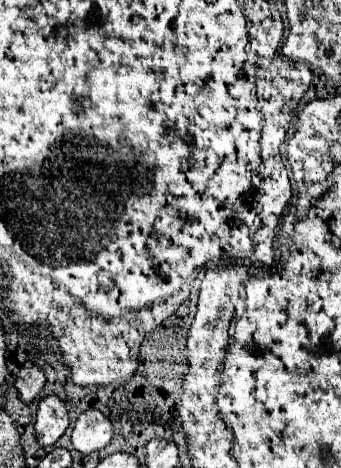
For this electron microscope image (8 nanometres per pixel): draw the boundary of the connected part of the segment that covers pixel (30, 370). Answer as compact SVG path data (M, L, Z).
M26 361L16 377L16 387L18 387L20 399L24 403L32 403L32 399L38 397L38 393L44 389L44 385L46 385L44 371L36 363Z

